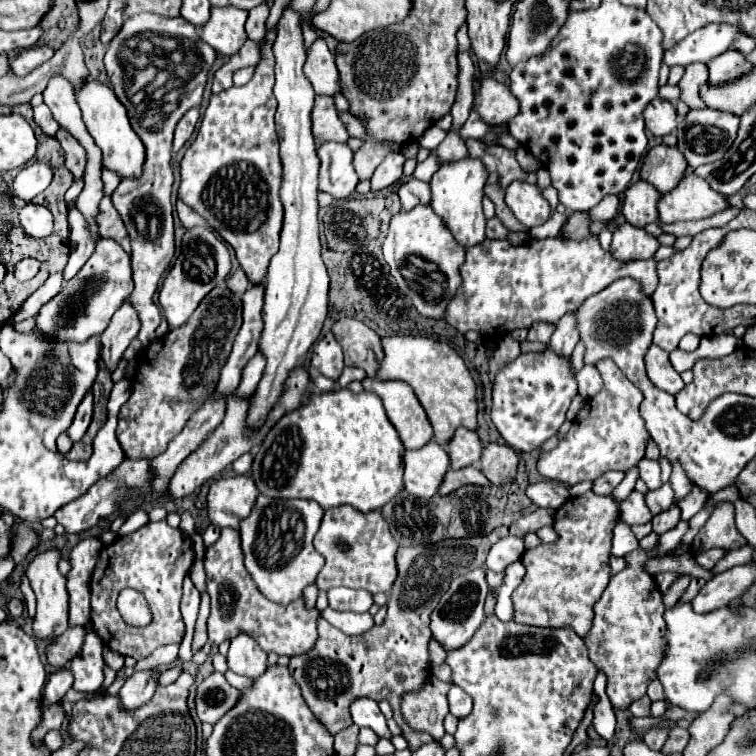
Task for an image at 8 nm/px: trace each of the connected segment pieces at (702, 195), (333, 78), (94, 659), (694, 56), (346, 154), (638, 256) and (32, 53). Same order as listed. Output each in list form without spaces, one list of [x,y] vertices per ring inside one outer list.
[[[687,174],[679,186],[659,200],[659,220],[665,224],[679,220],[709,218],[729,208],[727,198],[707,186],[707,182],[695,174]]]
[[[317,38],[307,50],[307,62],[303,66],[305,76],[313,84],[315,94],[333,96],[339,92],[339,72],[335,68],[333,54],[329,52],[325,40]]]
[[[89,632],[83,644],[81,658],[75,658],[71,662],[71,674],[73,674],[73,690],[89,694],[97,690],[103,684],[103,656],[101,656],[103,644],[99,642],[99,636],[95,632]]]
[[[709,24],[703,30],[689,34],[671,50],[665,50],[663,62],[667,66],[689,66],[693,62],[709,62],[731,46],[735,34],[737,28],[731,24]]]
[[[323,142],[317,148],[317,156],[321,158],[319,168],[319,192],[327,192],[333,198],[349,198],[359,182],[355,170],[353,170],[353,152],[347,144],[341,142]]]
[[[621,224],[613,232],[611,254],[617,260],[647,260],[657,252],[659,242],[655,236],[647,234],[643,228],[635,228],[631,224]]]
[[[31,46],[13,56],[13,60],[9,62],[9,72],[23,78],[31,70],[35,70],[39,64],[47,62],[51,56],[53,56],[53,50],[49,46]]]

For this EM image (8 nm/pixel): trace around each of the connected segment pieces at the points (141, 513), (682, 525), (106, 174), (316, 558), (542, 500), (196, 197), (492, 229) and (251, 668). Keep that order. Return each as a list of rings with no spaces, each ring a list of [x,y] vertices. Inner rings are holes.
[[[135,510],[133,514],[129,514],[128,519],[119,529],[119,536],[126,536],[129,534],[133,534],[135,530],[139,530],[141,526],[145,526],[149,522],[149,518],[147,518],[147,512],[145,510]]]
[[[681,520],[675,528],[671,528],[669,532],[665,532],[665,534],[661,536],[661,540],[659,540],[661,546],[663,546],[663,548],[659,550],[659,556],[665,556],[669,548],[675,548],[675,546],[681,542],[681,538],[685,536],[687,530],[689,530],[689,522],[687,522],[687,520]]]
[[[101,168],[101,178],[103,178],[103,182],[105,182],[105,194],[109,196],[109,194],[113,194],[113,190],[119,186],[119,182],[121,182],[121,176],[117,174],[117,172],[113,172],[113,170],[109,170],[109,168]]]
[[[257,496],[257,502],[249,514],[243,518],[241,550],[245,556],[245,568],[259,586],[259,592],[271,602],[287,606],[303,594],[303,588],[313,584],[323,568],[323,556],[313,550],[313,536],[319,530],[323,518],[323,508],[311,500],[281,500]]]
[[[545,480],[545,482],[537,482],[537,484],[529,484],[527,496],[539,508],[557,510],[559,506],[563,506],[563,502],[567,502],[569,490],[567,490],[567,486],[563,486],[559,482]]]
[[[275,28],[267,34],[261,60],[245,86],[231,86],[211,96],[197,138],[181,160],[179,184],[179,198],[231,244],[253,284],[263,282],[269,260],[279,248],[279,232],[283,226],[283,204],[279,198],[281,158],[273,120],[277,106],[273,96],[273,40]],[[251,222],[259,222],[259,226],[251,230]]]
[[[491,218],[487,222],[487,238],[507,238],[507,228],[497,218]]]
[[[239,634],[231,640],[229,652],[227,652],[227,664],[229,664],[229,670],[233,670],[235,674],[241,674],[253,680],[267,670],[267,654],[249,634]]]

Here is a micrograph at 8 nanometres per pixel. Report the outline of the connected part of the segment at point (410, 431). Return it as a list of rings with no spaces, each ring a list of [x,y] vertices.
[[[365,378],[363,388],[381,396],[387,416],[407,450],[423,448],[433,438],[431,422],[407,382]]]

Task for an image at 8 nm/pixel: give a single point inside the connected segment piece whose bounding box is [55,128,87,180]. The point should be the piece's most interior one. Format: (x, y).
(75, 159)

